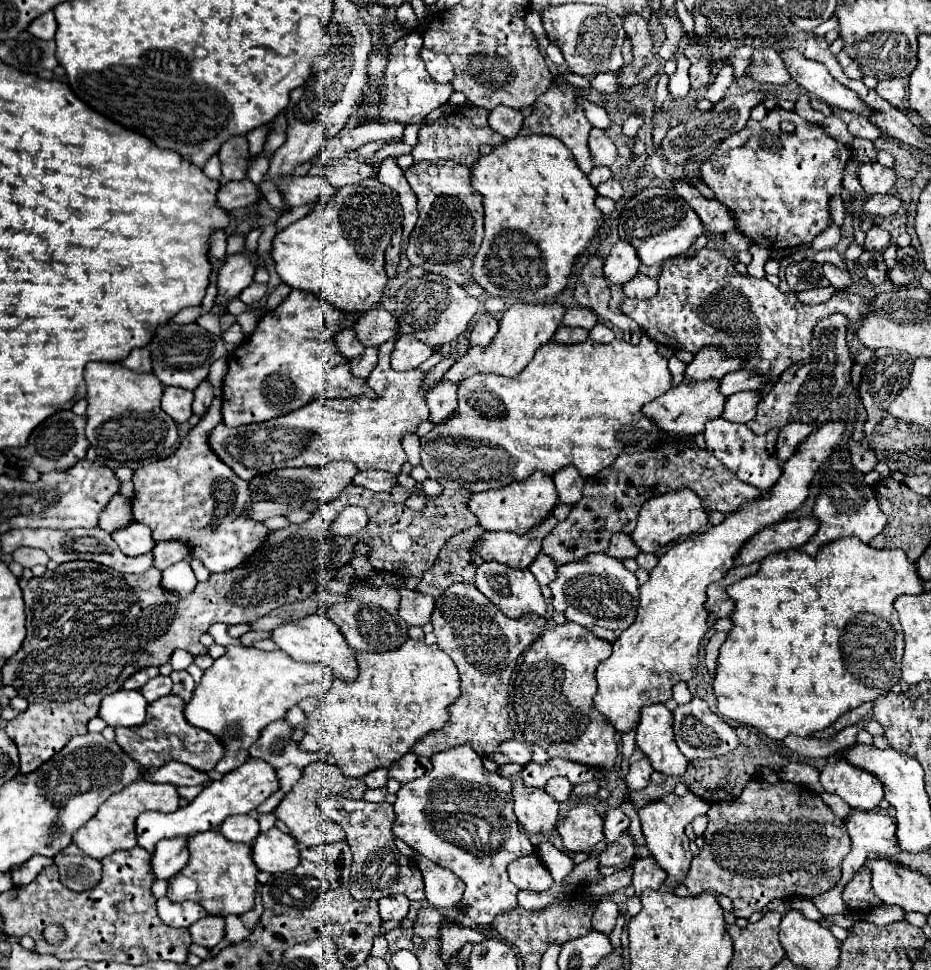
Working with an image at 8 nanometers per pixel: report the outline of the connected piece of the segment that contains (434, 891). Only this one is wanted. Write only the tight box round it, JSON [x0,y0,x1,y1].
[414,852,464,908]

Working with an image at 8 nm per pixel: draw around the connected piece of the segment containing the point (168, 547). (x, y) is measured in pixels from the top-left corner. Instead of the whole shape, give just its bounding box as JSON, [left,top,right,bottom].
[152,542,188,568]

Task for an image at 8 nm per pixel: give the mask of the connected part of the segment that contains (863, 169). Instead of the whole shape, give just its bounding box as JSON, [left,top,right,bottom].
[858,162,896,194]

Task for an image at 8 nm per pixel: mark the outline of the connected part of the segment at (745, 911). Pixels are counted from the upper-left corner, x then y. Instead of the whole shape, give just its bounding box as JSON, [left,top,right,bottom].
[684,778,850,918]

